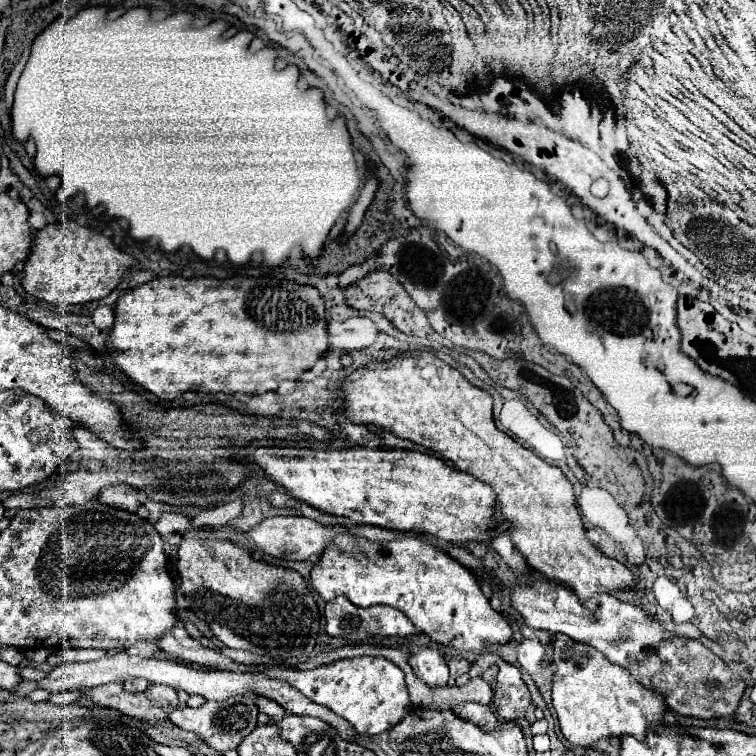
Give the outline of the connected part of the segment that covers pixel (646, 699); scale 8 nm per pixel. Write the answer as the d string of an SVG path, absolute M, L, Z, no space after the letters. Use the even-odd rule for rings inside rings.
M564 634L554 636L552 650L554 650L552 664L556 668L556 672L552 676L552 704L554 704L556 714L558 714L560 730L568 742L572 742L574 746L590 748L596 740L610 738L610 736L620 738L624 734L630 734L638 740L644 740L648 728L656 728L662 724L662 716L666 710L664 696L638 684L624 668L610 664L610 660L604 658L598 650L592 650L588 644L578 644Z

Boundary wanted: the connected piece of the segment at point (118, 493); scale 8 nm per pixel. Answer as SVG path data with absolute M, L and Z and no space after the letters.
M116 484L116 486L104 488L98 494L98 500L108 504L108 506L114 506L114 508L120 508L120 510L128 510L128 512L136 512L136 508L140 506L136 490L132 486L128 486L128 484Z

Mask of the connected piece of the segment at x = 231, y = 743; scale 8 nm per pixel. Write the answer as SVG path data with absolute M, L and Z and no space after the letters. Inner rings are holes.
M232 696L222 702L204 702L200 708L190 708L190 706L176 708L170 712L170 722L180 726L182 730L198 734L214 750L226 752L234 750L242 742L242 738L256 728L256 716L258 716L258 706L252 696Z

